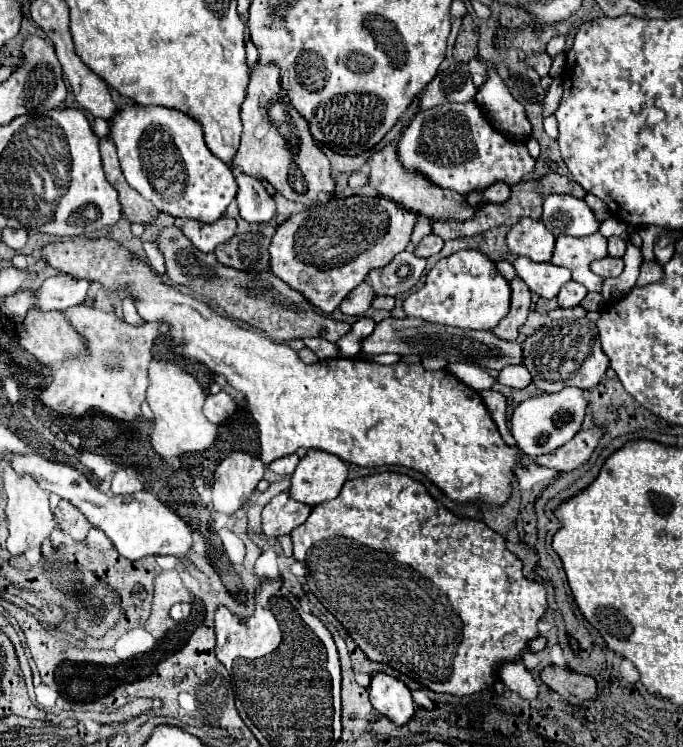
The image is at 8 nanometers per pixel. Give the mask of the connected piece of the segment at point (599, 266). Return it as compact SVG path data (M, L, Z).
M606 256L606 258L600 258L600 260L594 260L590 264L592 272L598 274L598 276L604 276L604 278L610 278L610 276L620 276L622 270L624 270L624 260L622 258L612 258L612 256Z

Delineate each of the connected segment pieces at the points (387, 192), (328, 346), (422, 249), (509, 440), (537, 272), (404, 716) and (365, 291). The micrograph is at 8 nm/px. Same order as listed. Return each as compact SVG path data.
M398 140L386 144L382 150L372 152L372 156L366 160L366 164L370 166L370 176L368 176L368 186L384 196L390 198L406 208L412 208L424 216L428 216L430 220L468 220L474 216L474 210L468 208L464 204L464 196L458 192L452 192L448 188L436 188L436 184L432 184L432 180L428 180L428 176L420 176L418 172L408 172L404 170L400 164L400 158L396 156L396 144Z
M308 338L308 342L310 342L310 346L308 346L308 348L314 348L314 344L316 344L314 354L316 354L320 360L328 360L328 358L340 358L340 356L342 356L342 354L340 354L340 348L338 348L336 344L328 342L328 340L320 340L320 338Z
M430 234L430 236L426 236L426 238L420 242L420 246L414 250L414 254L422 256L422 258L428 258L428 256L438 254L442 248L444 248L444 240L440 240L438 236Z
M492 389L483 390L480 392L480 395L482 396L486 408L491 413L493 420L496 422L498 431L500 432L503 440L506 444L515 446L516 442L512 437L506 423L507 420L505 412L507 402L505 396Z
M516 256L512 260L518 276L528 284L528 288L542 298L554 298L560 288L572 280L572 272L568 268L552 266L550 262L534 262L526 256Z
M374 672L372 680L370 680L370 702L372 706L388 716L392 722L396 722L398 726L406 724L412 714L414 714L414 702L410 696L408 686L386 674L386 672Z
M368 282L358 284L340 304L340 310L350 316L364 316L366 310L370 308L370 302L374 298L374 290Z

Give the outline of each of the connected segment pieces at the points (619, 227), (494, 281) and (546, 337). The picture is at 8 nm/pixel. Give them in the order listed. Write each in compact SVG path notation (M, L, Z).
M608 218L600 224L600 232L610 238L610 236L626 236L626 224L616 220L616 218Z
M460 250L448 258L438 260L436 266L428 272L426 282L402 300L402 308L406 316L420 318L430 324L454 328L476 326L472 330L492 330L508 314L510 284L498 272L490 256L478 250Z
M556 320L554 326L542 326L530 334L522 344L522 366L532 374L532 384L542 392L560 392L566 386L576 386L580 390L594 388L608 368L608 358L600 348L598 330L588 320Z

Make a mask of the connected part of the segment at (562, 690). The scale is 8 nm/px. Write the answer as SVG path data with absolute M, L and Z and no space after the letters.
M546 666L540 672L540 678L548 688L558 692L568 704L580 704L584 700L596 698L596 680L560 666Z

